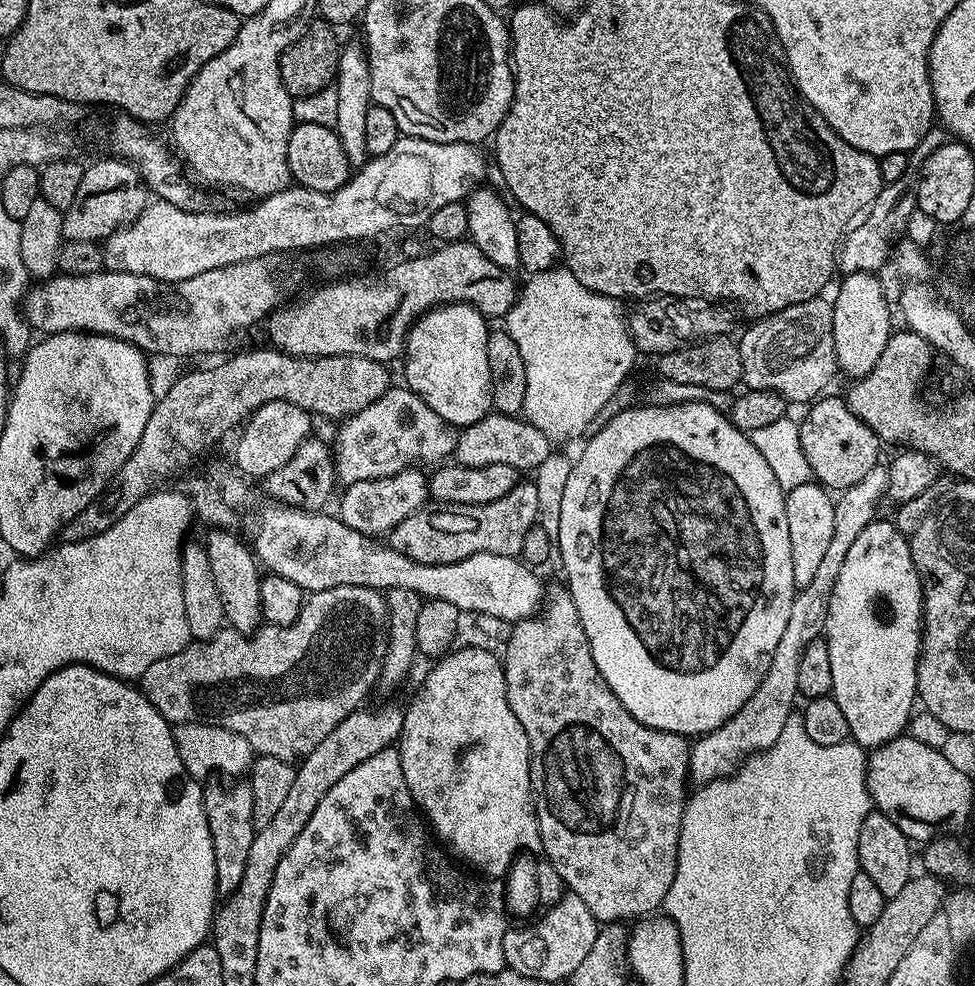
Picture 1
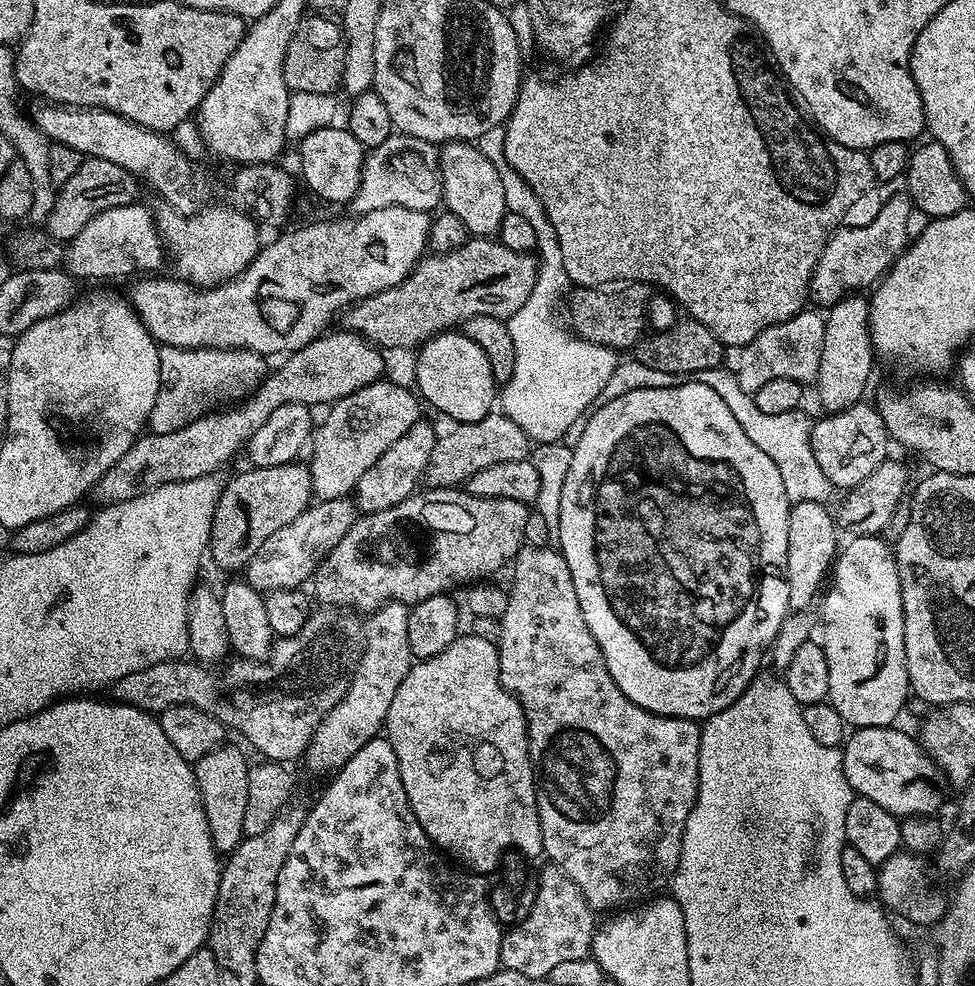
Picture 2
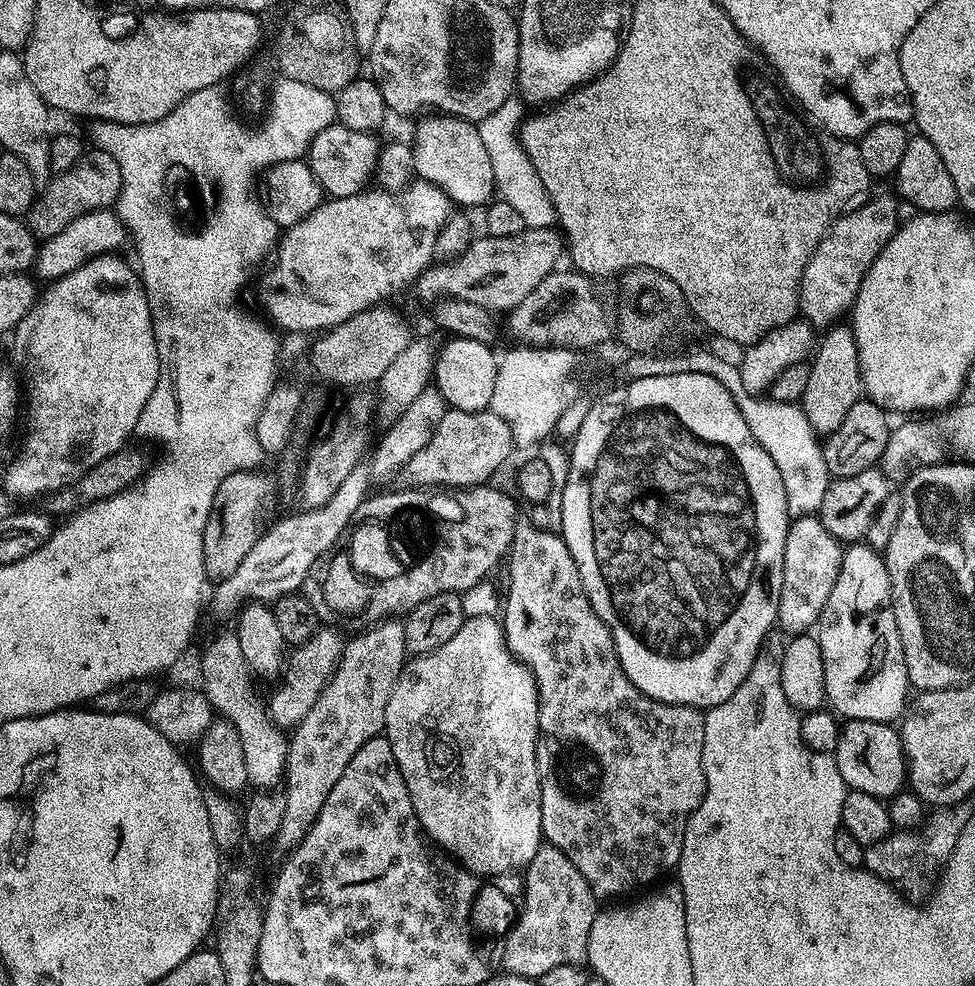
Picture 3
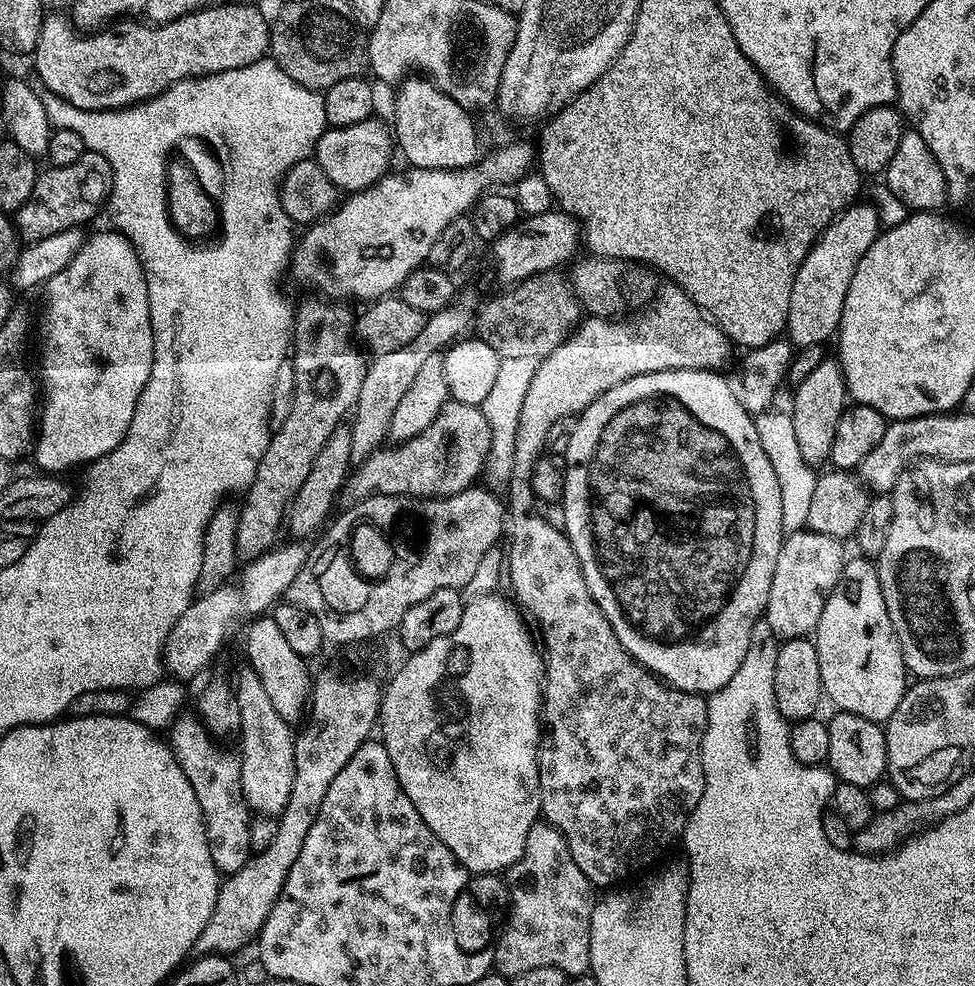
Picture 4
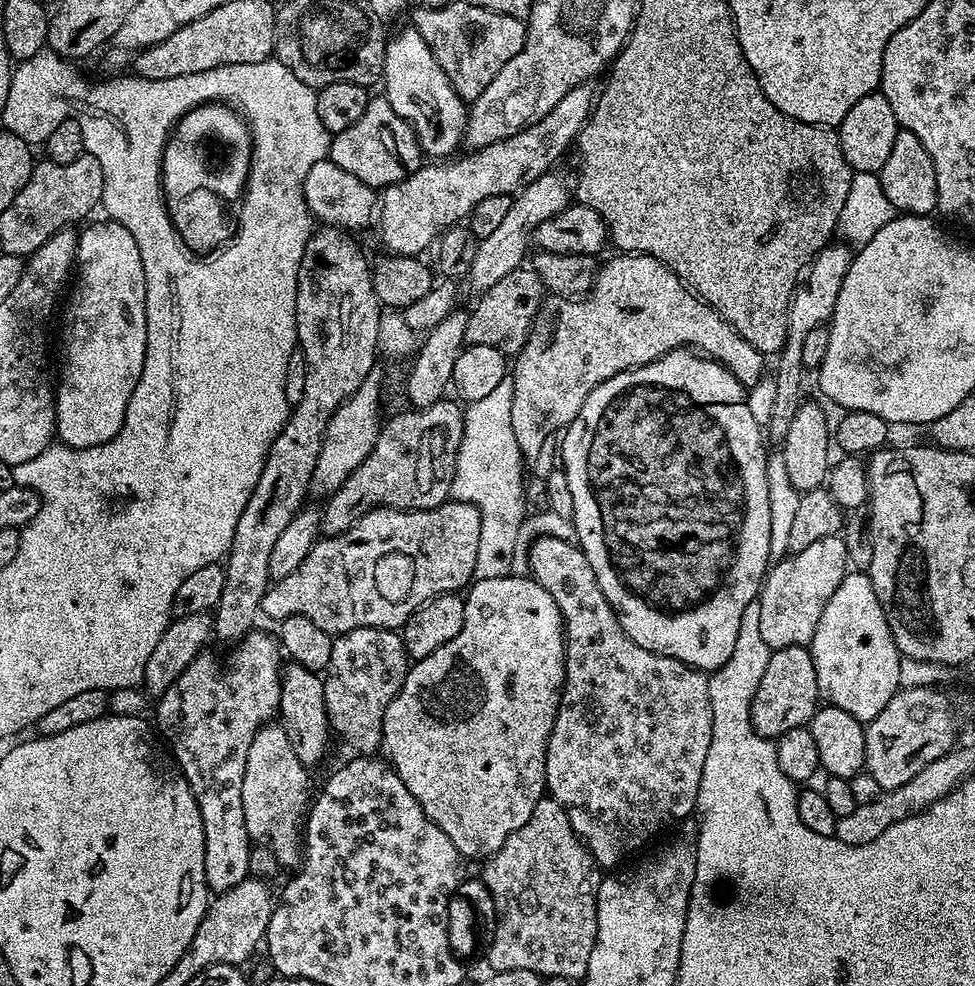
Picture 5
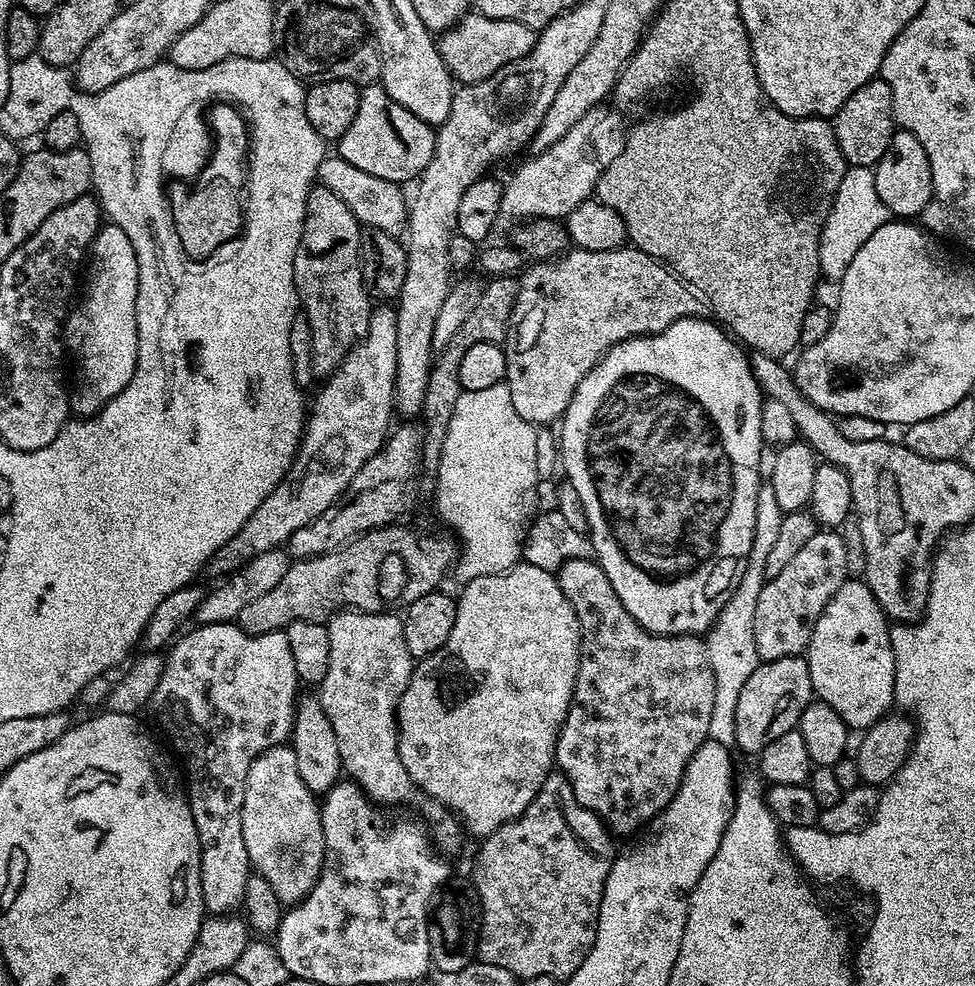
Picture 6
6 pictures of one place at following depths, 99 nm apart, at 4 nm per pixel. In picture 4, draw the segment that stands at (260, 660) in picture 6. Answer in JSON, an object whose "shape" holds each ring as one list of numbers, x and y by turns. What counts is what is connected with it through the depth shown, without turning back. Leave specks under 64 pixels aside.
{"shape":[[180,714,170,729,170,747,178,766,182,766,182,774,190,778,190,786,194,786,194,795,198,798,198,806,202,806,206,838,210,846,210,858,214,862,217,873,231,874,242,870,248,864,248,857,253,855,250,846,250,809,244,800,244,791,240,781,240,758,235,751,227,752,219,748,210,735,208,728,199,715,186,716]]}

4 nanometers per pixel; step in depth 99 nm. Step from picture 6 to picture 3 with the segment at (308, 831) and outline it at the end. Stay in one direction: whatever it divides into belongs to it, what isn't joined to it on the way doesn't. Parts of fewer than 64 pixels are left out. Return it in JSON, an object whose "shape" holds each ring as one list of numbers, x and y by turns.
{"shape":[[235,634,218,636,205,648,200,656,200,672,204,675,204,695,217,713,235,724,242,738,242,754,246,754,249,785,256,790,275,789,284,778,289,737,283,736,279,726,268,717,268,708,263,698,256,693,257,681,248,668]]}

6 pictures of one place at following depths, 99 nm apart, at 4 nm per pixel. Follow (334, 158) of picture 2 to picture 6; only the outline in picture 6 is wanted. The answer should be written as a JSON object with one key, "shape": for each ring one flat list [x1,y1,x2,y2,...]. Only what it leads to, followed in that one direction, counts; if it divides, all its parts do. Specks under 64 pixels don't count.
{"shape":[[366,84,360,89,358,114,354,114,350,130,346,130,346,134,342,134,338,141,338,155,377,178,404,186,407,180,415,181,426,170,434,154,436,133,433,125,410,114,406,106,398,106,398,102,386,94,383,84]]}

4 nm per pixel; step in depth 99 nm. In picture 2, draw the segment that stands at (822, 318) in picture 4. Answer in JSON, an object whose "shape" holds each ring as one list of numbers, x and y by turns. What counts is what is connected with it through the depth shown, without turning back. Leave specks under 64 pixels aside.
{"shape":[[900,188,890,195,880,210,866,224,847,226,842,224,828,237,820,255,818,266,809,284,809,297,818,306,829,308,843,300,847,294,875,285,893,261,904,250,910,238,910,216,914,205,907,189]]}

